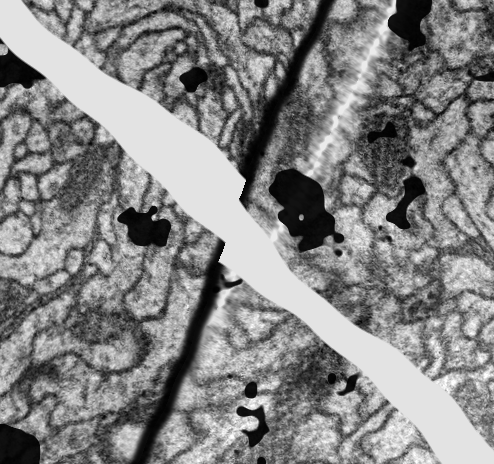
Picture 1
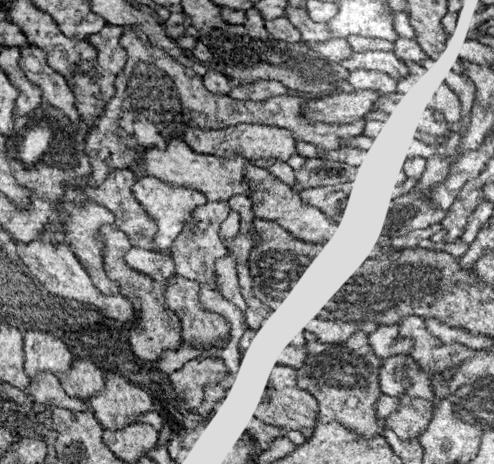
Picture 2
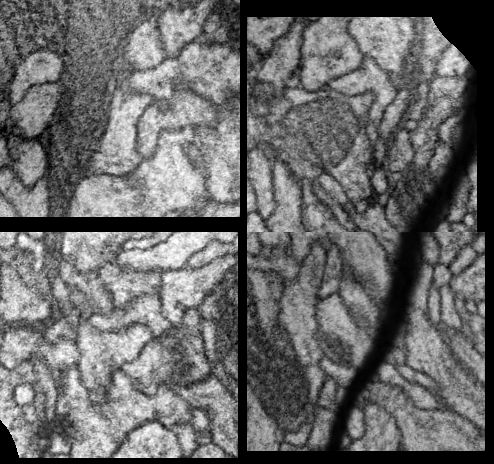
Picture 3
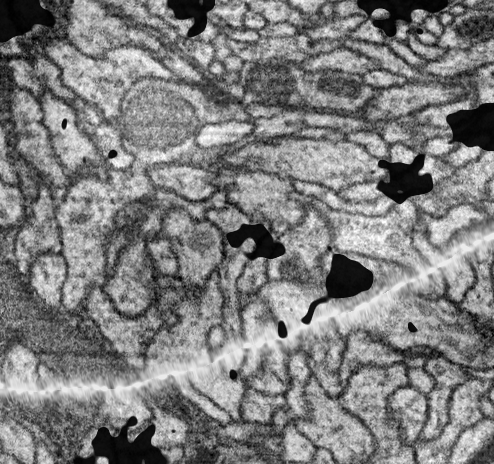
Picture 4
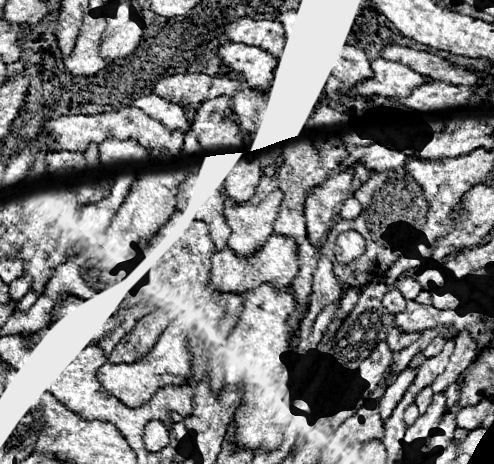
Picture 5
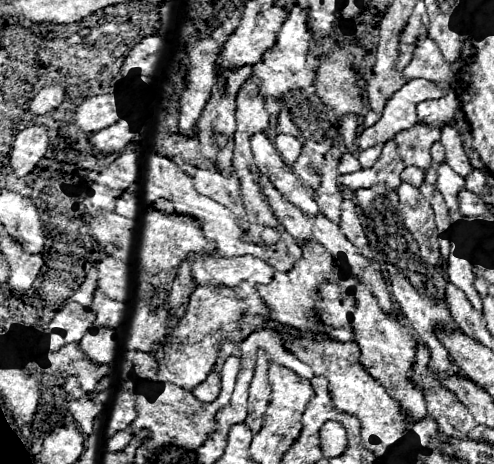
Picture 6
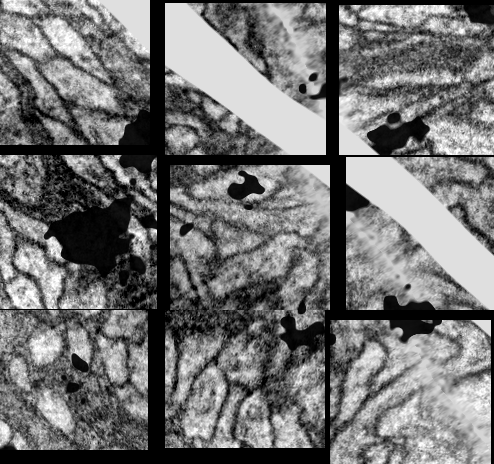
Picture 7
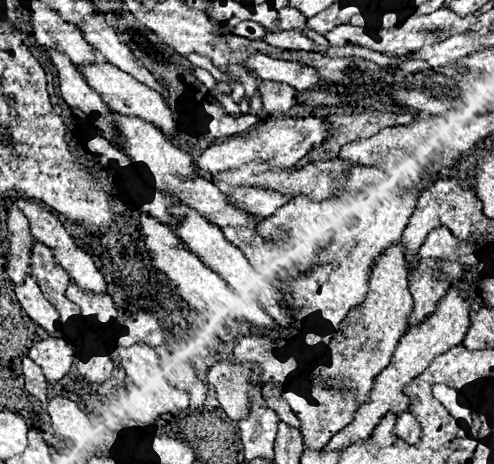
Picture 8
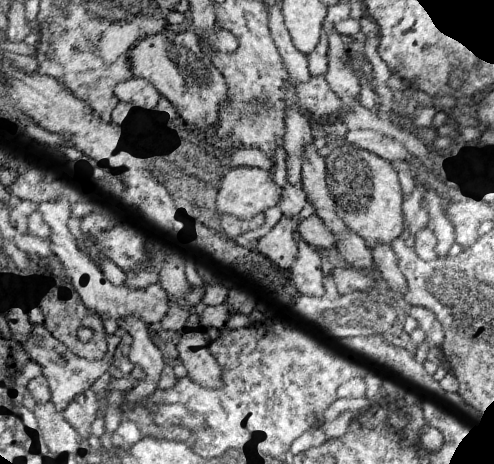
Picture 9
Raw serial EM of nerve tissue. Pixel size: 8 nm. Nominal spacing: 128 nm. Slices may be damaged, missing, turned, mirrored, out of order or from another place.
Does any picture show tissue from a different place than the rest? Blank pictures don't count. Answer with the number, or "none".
9

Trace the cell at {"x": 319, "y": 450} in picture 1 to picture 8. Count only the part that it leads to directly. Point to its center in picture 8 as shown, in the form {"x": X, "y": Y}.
{"x": 71, "y": 422}

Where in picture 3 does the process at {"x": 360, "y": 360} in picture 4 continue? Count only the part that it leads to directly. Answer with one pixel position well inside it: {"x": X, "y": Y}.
{"x": 225, "y": 411}

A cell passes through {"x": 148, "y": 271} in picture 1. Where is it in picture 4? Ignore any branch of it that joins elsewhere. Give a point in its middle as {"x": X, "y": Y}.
{"x": 338, "y": 164}

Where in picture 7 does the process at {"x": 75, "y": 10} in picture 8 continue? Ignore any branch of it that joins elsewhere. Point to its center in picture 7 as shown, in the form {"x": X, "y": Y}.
{"x": 15, "y": 0}

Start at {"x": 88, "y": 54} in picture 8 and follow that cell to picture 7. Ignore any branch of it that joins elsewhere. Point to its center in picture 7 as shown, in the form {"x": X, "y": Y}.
{"x": 16, "y": 32}

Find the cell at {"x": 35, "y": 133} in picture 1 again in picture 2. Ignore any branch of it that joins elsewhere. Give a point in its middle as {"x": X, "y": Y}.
{"x": 320, "y": 12}

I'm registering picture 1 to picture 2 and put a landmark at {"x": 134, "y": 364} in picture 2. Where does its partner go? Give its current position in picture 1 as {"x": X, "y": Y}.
{"x": 385, "y": 327}

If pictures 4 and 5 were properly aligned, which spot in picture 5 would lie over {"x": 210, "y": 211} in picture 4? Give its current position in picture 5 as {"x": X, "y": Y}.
{"x": 281, "y": 192}

